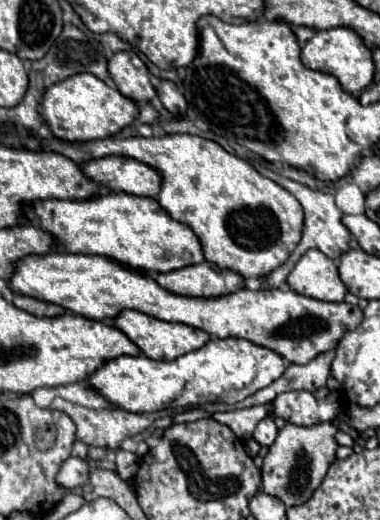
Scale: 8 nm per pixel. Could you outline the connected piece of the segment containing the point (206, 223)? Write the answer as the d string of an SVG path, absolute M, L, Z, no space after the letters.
M23 134L23 142L33 140L39 142L39 150L45 152L57 152L67 158L71 158L77 164L83 164L87 160L97 160L105 156L127 156L135 158L151 168L155 168L161 176L161 192L159 192L159 204L161 208L177 222L189 226L195 236L201 242L205 260L237 270L243 278L259 276L259 274L269 274L277 266L281 266L289 254L295 250L297 242L301 240L301 230L303 230L303 210L297 198L289 194L285 188L275 184L273 180L261 176L251 164L245 160L229 154L223 146L219 146L213 140L207 140L203 136L193 136L193 134L167 134L161 138L101 138L101 140L89 140L89 142L63 142L57 138L39 138L35 134Z

